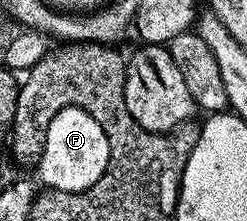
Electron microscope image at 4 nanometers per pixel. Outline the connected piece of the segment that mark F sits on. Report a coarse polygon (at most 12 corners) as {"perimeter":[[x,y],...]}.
{"perimeter":[[85,109],[49,121],[39,179],[84,191],[107,172],[109,137]]}

